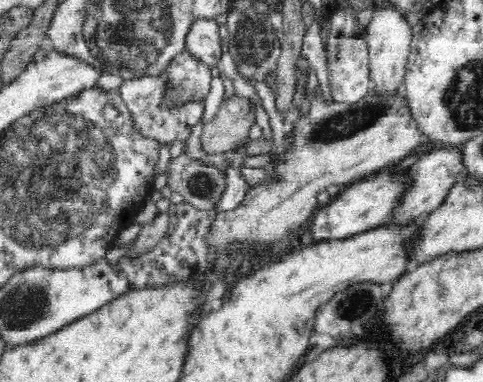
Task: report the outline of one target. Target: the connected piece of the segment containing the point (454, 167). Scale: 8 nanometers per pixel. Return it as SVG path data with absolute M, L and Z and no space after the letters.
M464 144L454 145L451 148L439 148L431 153L423 154L417 162L410 166L411 175L415 177L413 188L401 200L395 212L389 216L395 223L407 223L408 220L421 220L431 212L435 212L447 198L449 190L459 179L467 176L467 165L463 159Z

